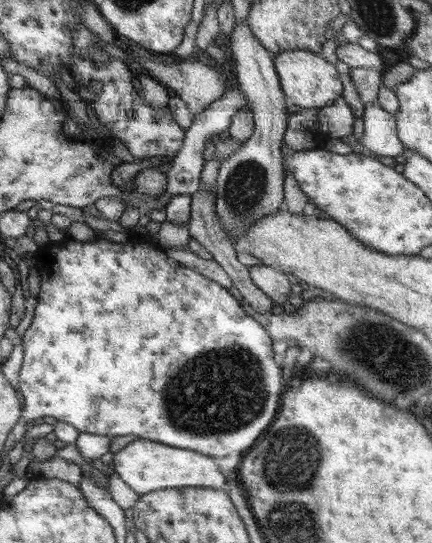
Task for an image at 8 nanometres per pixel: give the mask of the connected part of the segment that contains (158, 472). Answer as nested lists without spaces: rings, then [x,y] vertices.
[[[138,438],[114,453],[112,468],[118,476],[138,495],[153,493],[155,490],[206,487],[226,488],[227,479],[216,464],[217,459],[198,451],[184,450],[168,446],[166,443],[152,442]]]

